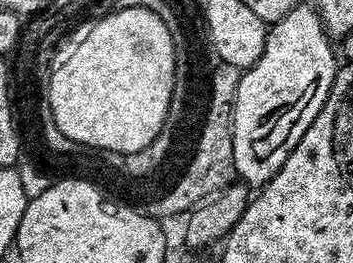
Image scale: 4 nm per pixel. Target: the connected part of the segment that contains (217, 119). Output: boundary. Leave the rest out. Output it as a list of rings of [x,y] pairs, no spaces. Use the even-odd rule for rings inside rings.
[[[237,66],[231,70],[217,70],[214,73],[214,114],[210,114],[210,122],[206,122],[206,134],[202,134],[202,149],[196,148],[192,153],[198,157],[198,162],[185,163],[186,171],[182,179],[174,187],[167,189],[166,202],[158,206],[158,219],[162,220],[162,210],[166,210],[166,220],[173,219],[170,210],[176,210],[180,216],[194,209],[195,206],[206,201],[207,198],[223,190],[235,181],[234,169],[234,120],[232,107],[234,95],[238,92],[238,82],[243,71]]]

